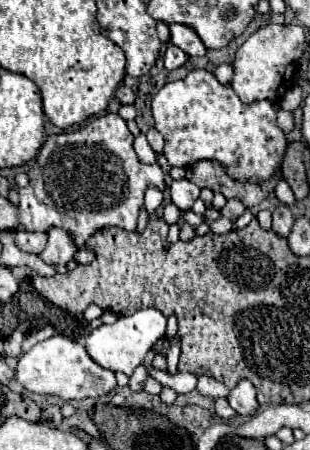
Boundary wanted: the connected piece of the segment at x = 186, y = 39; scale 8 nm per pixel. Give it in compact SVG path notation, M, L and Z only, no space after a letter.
M171 24L169 30L171 30L171 44L179 46L187 56L205 56L207 48L191 28L183 24Z

